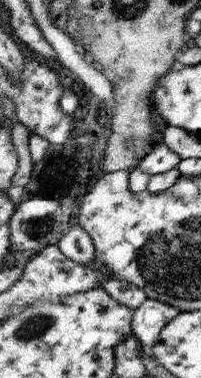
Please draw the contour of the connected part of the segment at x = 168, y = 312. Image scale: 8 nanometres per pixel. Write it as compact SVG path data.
M150 298L144 302L134 314L133 335L142 342L143 353L154 362L154 346L160 339L165 327L175 320L184 310L178 306Z

